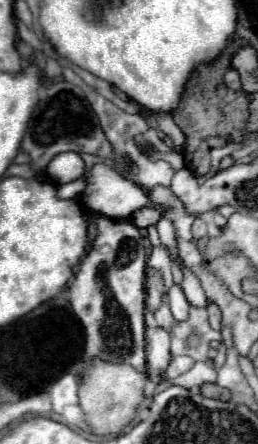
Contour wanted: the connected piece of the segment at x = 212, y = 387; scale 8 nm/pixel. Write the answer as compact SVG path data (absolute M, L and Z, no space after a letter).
M202 384L200 392L202 392L206 398L216 398L216 400L228 400L228 398L230 398L230 392L224 390L224 388L218 386L218 384Z

